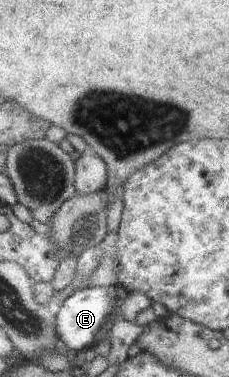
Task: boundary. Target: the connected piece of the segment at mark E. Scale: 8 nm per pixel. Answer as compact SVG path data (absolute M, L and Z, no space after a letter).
M93 286L70 294L68 298L56 308L58 317L58 333L61 341L69 348L69 352L86 350L96 344L101 335L110 328L114 313L120 306L118 303L116 286Z

